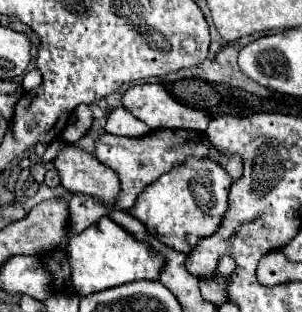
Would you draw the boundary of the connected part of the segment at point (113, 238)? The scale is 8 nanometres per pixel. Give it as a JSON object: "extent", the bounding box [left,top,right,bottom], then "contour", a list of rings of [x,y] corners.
{"extent":[67,217,165,295],"contour":[[[103,217],[99,223],[87,227],[79,235],[73,235],[69,239],[67,255],[73,269],[73,283],[79,295],[97,293],[131,281],[159,281],[161,269],[165,265],[165,257],[161,257],[161,253],[151,249],[147,241],[135,239],[127,229],[109,217]]]}

